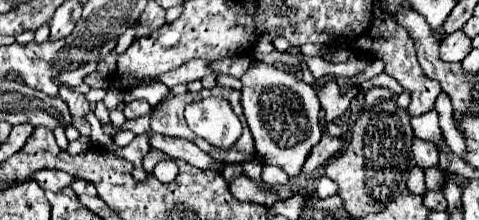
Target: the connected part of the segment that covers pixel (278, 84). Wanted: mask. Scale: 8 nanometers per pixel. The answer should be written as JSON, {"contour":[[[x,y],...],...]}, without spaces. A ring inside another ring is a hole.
{"contour":[[[265,62],[249,66],[241,82],[241,104],[255,142],[257,160],[261,164],[283,168],[291,178],[301,176],[307,156],[321,138],[321,130],[317,124],[321,106],[315,90],[303,80],[297,80],[295,74],[281,72]]]}

